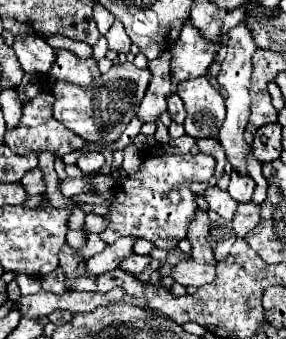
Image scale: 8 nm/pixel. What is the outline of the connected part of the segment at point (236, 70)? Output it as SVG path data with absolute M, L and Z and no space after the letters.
M244 24L228 30L228 54L222 60L222 70L218 74L218 84L222 88L224 100L226 100L226 120L220 128L218 140L226 152L228 162L232 164L234 170L242 170L242 174L246 174L246 154L248 154L248 144L244 142L242 134L244 128L248 124L248 116L250 116L250 94L248 94L248 82L250 82L250 74L252 74L252 54L256 52L256 44L252 38L250 28L246 28Z

